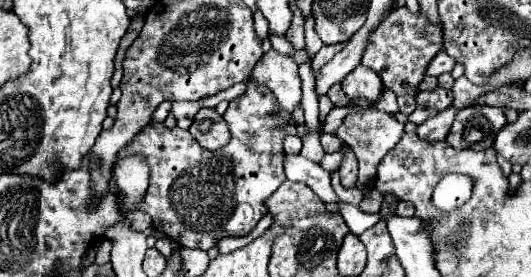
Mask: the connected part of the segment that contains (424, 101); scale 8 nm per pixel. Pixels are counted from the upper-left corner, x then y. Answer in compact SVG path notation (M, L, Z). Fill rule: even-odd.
M435 88L433 92L421 92L421 94L417 94L417 108L409 116L409 122L419 126L427 118L445 110L445 106L449 106L449 102L451 102L451 92L447 92L443 88Z

